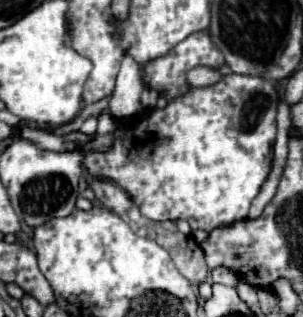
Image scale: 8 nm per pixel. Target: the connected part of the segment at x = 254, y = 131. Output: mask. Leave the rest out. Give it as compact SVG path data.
M228 74L208 88L192 88L188 94L174 98L162 110L154 110L138 124L146 124L146 138L128 140L118 136L110 152L94 152L84 160L84 168L96 178L108 178L120 184L144 216L150 220L184 218L192 230L206 230L220 224L244 220L250 202L272 168L272 146L276 138L278 92L272 82L260 76Z

